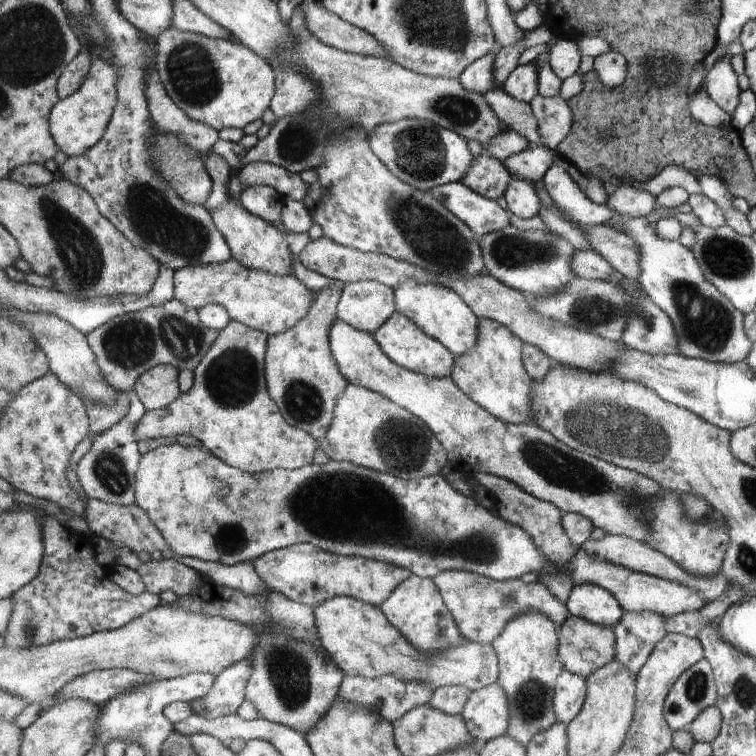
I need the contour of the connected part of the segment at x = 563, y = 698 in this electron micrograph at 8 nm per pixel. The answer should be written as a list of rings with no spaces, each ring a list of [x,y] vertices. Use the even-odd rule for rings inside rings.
[[[565,670],[555,678],[553,712],[555,719],[563,725],[573,721],[585,704],[585,680]]]

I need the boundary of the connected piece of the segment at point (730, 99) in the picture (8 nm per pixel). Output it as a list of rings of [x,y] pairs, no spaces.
[[[725,54],[711,66],[711,70],[707,72],[705,90],[709,99],[731,118],[739,105],[741,91],[738,88],[736,74],[729,65],[729,58],[731,56]]]

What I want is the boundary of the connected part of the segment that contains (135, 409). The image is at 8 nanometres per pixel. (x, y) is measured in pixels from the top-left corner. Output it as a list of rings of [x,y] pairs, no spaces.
[[[134,390],[126,393],[129,411],[116,425],[103,431],[92,442],[90,451],[79,461],[76,475],[88,499],[104,501],[118,506],[136,505],[136,474],[142,461],[135,442],[135,426],[148,412]]]

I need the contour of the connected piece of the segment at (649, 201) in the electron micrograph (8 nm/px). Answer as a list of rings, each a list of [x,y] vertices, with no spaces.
[[[619,186],[611,197],[606,199],[604,206],[621,217],[647,218],[655,204],[654,197],[649,194],[638,192],[633,187]]]

